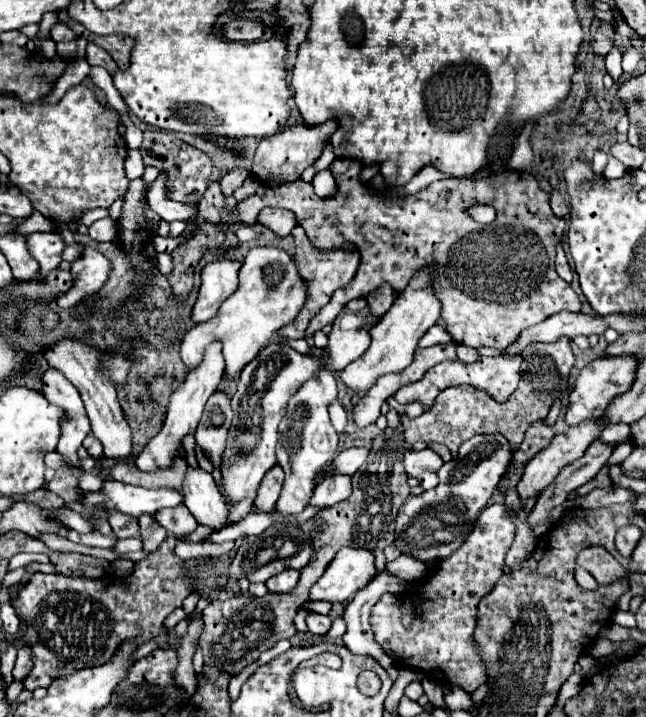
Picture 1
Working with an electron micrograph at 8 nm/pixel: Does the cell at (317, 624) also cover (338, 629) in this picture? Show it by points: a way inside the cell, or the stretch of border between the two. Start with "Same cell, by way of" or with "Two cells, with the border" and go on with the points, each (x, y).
Two cells, with the border (319, 638), (321, 636), (324, 636), (330, 630), (330, 627), (333, 623), (333, 618)

